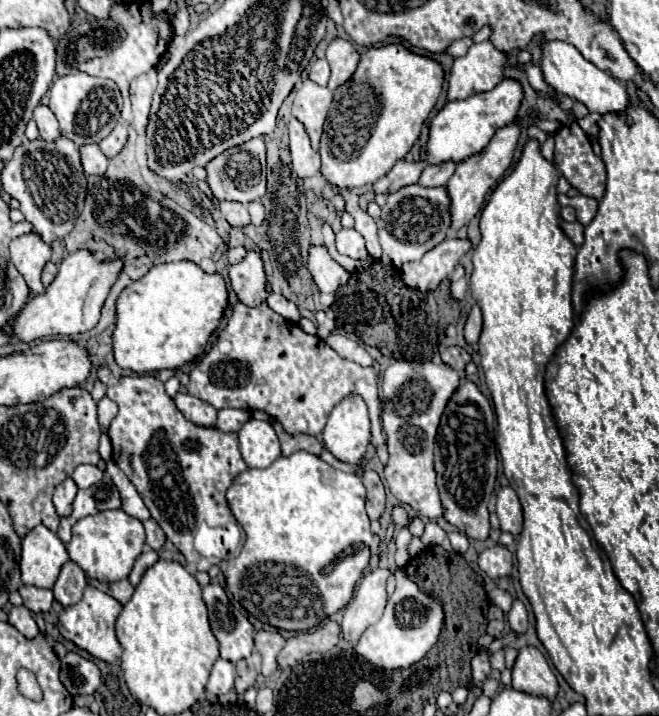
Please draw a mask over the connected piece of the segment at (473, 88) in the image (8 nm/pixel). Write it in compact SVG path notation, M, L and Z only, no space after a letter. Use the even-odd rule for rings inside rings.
M490 40L472 44L466 56L456 58L450 68L446 100L466 100L472 94L492 90L504 74L506 54L496 50Z

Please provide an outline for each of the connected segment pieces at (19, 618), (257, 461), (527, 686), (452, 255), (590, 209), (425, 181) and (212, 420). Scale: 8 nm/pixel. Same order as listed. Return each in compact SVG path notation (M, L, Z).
M14 606L12 612L8 614L8 622L28 638L38 634L38 626L36 626L36 622L26 606Z
M248 420L238 432L238 442L248 468L268 468L280 458L280 442L270 422Z
M524 646L512 668L512 688L530 696L556 700L558 680L550 670L542 652L534 646Z
M446 238L436 248L432 248L422 260L402 266L402 280L408 288L428 292L438 288L438 284L450 276L460 256L470 248L468 240Z
M574 196L570 200L570 206L576 208L576 218L580 224L590 224L590 220L596 216L598 210L598 200L590 198L590 196Z
M444 162L444 164L436 164L436 166L426 166L420 174L418 184L424 188L436 188L436 186L444 186L448 182L448 178L452 176L456 164L454 162Z
M182 392L176 394L174 402L190 422L194 422L198 426L204 426L204 428L210 428L210 426L216 424L218 410L212 408L208 402L202 402L202 400L198 400L190 394L182 394Z

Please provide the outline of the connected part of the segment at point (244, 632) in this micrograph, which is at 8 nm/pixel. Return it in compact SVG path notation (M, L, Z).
M208 584L204 588L204 602L208 606L212 632L220 644L220 658L232 664L248 658L254 648L254 626L246 614L234 608L220 584Z

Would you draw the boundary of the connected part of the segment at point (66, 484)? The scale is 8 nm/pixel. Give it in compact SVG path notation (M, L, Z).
M68 478L68 480L64 480L62 484L56 486L56 492L54 492L54 508L56 508L56 514L60 518L72 514L72 502L74 502L76 490L78 490L78 486L74 484L72 478Z

